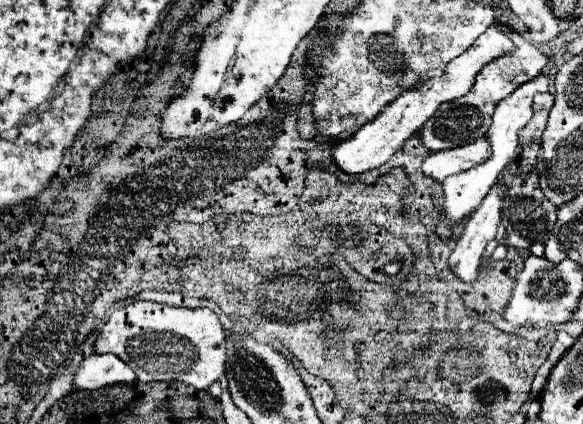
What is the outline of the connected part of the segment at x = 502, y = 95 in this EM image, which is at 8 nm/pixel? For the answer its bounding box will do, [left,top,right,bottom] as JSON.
[418,31,548,151]

